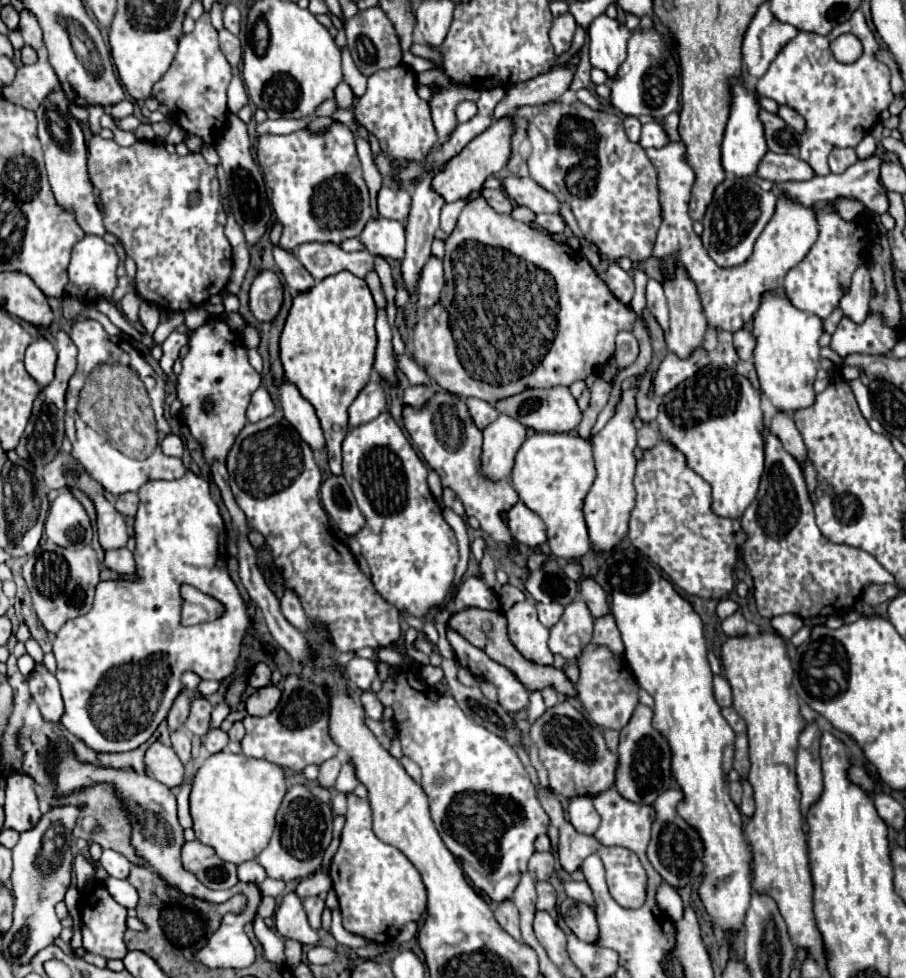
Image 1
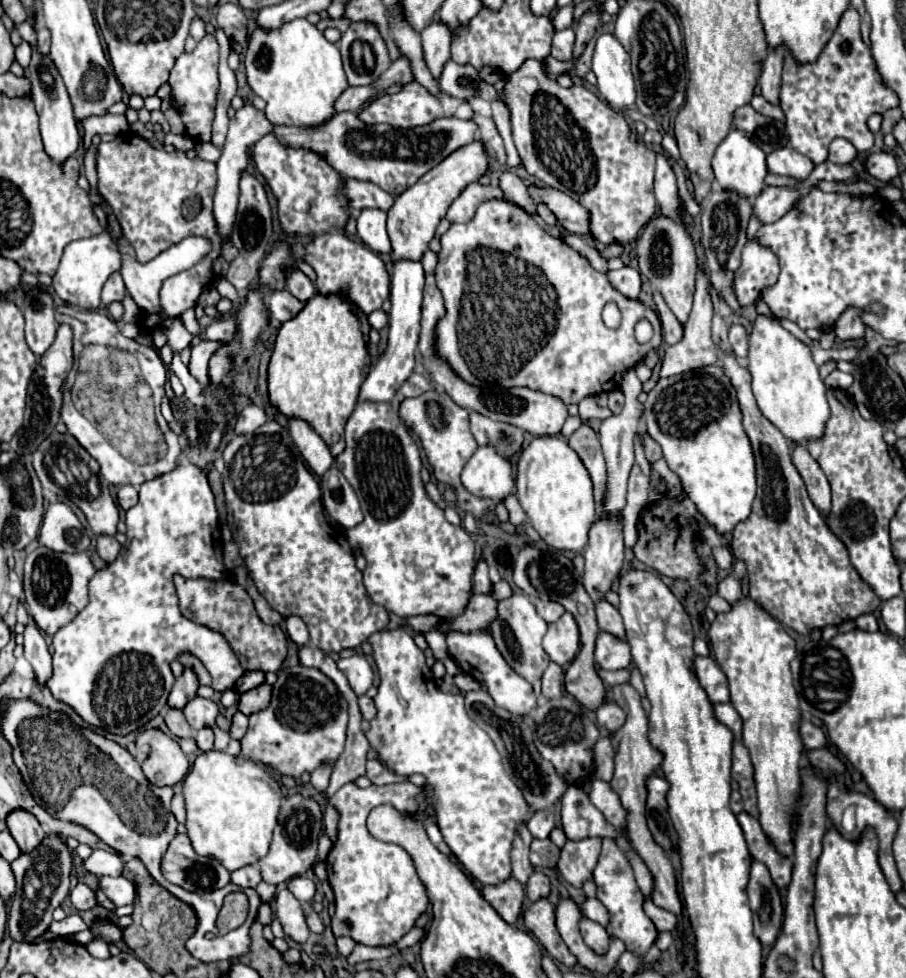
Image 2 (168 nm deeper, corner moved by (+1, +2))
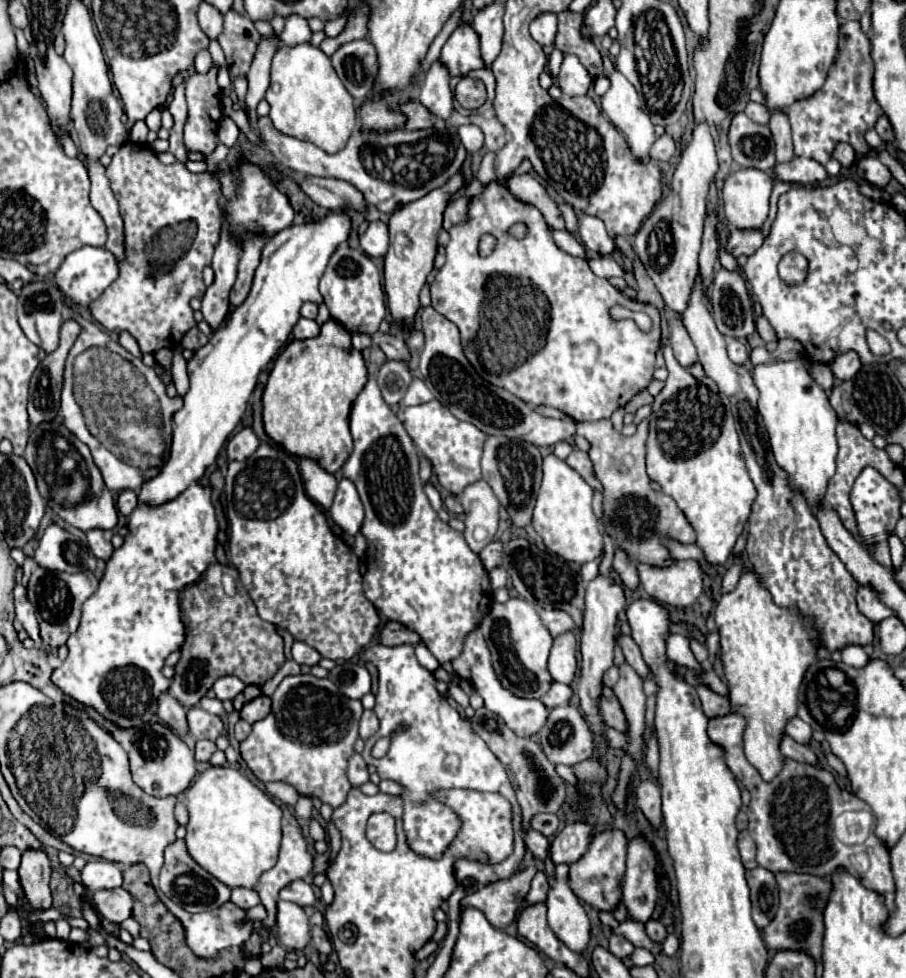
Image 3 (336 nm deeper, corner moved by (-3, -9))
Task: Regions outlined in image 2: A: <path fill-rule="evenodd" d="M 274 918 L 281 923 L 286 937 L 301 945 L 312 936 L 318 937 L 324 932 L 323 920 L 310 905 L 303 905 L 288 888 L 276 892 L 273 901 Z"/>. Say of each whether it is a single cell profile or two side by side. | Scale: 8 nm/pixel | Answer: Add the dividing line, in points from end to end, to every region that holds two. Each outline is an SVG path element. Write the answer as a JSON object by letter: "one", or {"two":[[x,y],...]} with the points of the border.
{"A":{"two":[[304,906],[305,922],[313,935]]}}

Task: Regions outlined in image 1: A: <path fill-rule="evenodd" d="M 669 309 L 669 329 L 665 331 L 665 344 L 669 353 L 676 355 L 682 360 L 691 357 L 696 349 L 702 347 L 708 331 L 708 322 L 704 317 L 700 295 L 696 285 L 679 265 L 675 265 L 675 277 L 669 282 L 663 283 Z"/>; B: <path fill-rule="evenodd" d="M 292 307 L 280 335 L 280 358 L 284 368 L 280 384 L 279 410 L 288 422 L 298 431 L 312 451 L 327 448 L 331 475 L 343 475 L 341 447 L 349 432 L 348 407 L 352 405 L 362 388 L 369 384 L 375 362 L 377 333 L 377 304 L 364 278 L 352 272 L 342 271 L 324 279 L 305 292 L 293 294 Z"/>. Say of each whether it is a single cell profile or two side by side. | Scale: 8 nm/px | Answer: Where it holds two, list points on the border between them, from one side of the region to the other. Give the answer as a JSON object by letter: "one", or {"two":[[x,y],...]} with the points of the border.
{"A":"one","B":{"two":[[284,377],[297,387],[299,393],[315,410],[326,446]]}}

